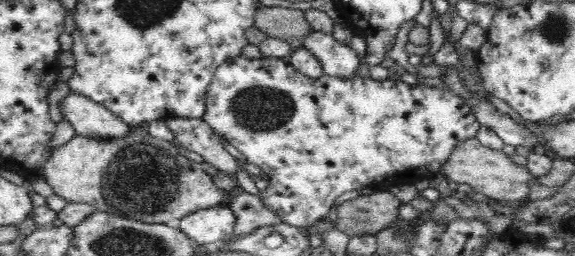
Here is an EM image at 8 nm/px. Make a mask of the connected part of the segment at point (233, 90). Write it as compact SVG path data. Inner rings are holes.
M243 55L229 59L216 69L208 88L206 111L202 119L218 135L237 148L242 156L245 156L246 162L260 166L262 172L269 175L269 186L259 194L262 204L275 211L281 218L281 222L300 228L311 227L317 220L326 218L325 216L331 210L336 198L349 190L361 190L369 187L377 191L385 191L388 185L414 185L424 177L432 176L439 172L445 161L451 156L457 142L475 137L482 125L463 97L459 97L451 91L447 92L437 87L427 86L425 83L409 85L394 77L378 81L371 77L337 78L323 75L321 78L312 79L298 72L290 62L283 62L282 58L246 58Z

